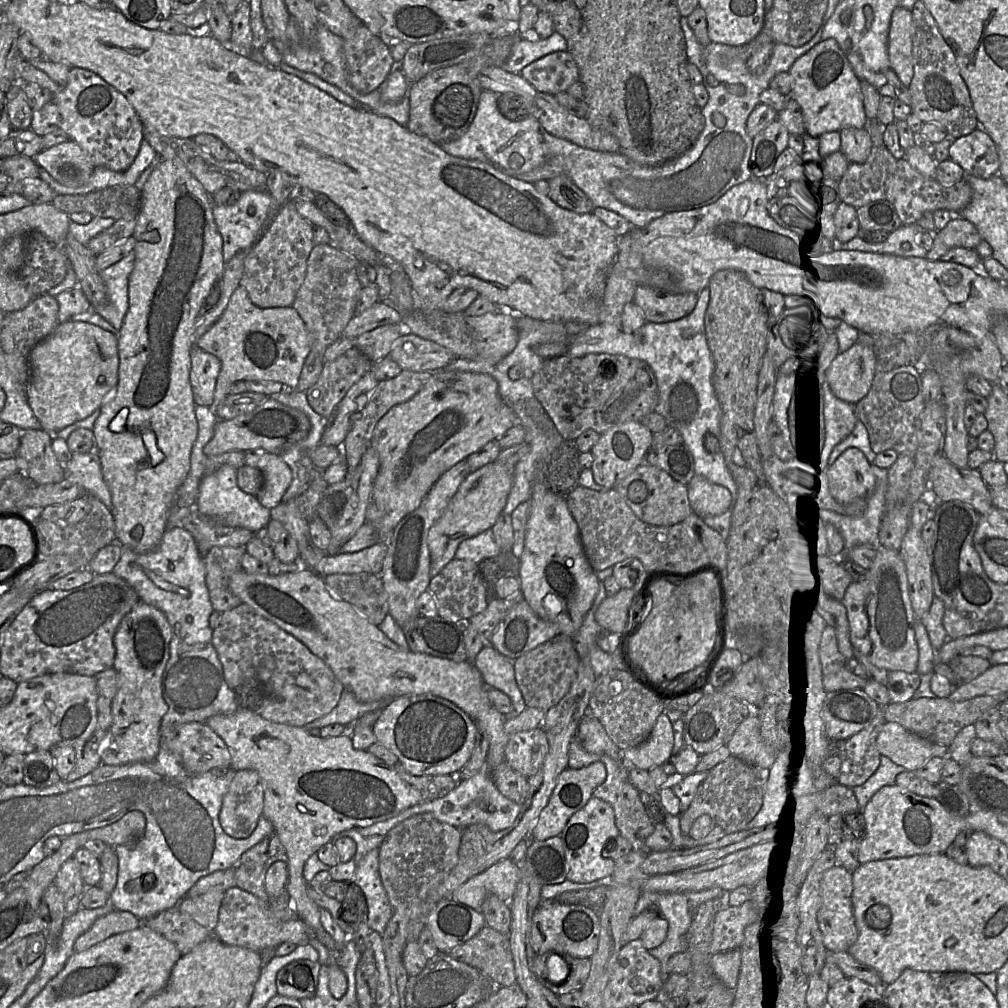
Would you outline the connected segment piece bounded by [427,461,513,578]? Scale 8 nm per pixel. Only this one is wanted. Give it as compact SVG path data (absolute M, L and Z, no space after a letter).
M496 461L470 472L449 500L442 516L428 531L427 543L430 551L430 578L436 576L454 559L459 544L485 530L489 530L507 500L513 482L513 467Z

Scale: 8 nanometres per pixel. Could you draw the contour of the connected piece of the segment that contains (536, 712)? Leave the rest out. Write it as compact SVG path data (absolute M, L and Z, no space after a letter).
M300 568L297 572L278 576L247 574L241 569L231 576L229 587L241 602L249 605L257 614L294 636L314 655L322 659L343 686L350 690L359 701L390 701L405 695L432 694L454 703L475 721L477 727L486 731L489 748L485 767L488 771L495 769L504 761L505 746L512 735L541 727L544 721L546 712L534 707L526 707L518 715L500 713L491 704L488 698L488 687L473 662L468 660L454 662L445 658L412 652L409 649L404 650L391 641L377 625L367 619L353 605L337 599L327 588L324 578L311 569Z

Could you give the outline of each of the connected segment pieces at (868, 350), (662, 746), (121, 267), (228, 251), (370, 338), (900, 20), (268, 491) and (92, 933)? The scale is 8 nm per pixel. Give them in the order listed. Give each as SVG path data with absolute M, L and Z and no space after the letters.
M859 343L839 352L827 366L825 378L843 401L856 404L868 393L876 366L873 347Z
M662 713L650 736L640 745L622 751L623 762L629 767L651 770L662 766L671 756L674 745L674 731L671 720Z
M132 250L100 273L107 289L108 300L93 310L117 330L117 336L129 307L128 280L134 266L135 253Z
M248 190L240 192L238 200L231 205L212 203L212 212L222 237L222 255L226 263L237 253L251 249L277 211L274 211L274 203L267 192Z
M383 325L356 337L354 348L374 363L388 356L391 346L401 335L401 326Z
M901 6L894 9L888 32L887 52L890 68L908 88L914 73L911 10Z
M264 452L258 468L264 478L261 491L257 494L259 503L269 511L282 503L282 497L291 484L291 470L280 456Z
M114 909L98 918L76 939L74 952L85 951L115 934L131 931L140 926L141 920L131 912Z

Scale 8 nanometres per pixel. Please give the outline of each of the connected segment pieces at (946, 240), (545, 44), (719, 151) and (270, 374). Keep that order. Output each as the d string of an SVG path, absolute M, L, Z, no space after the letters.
M953 216L941 230L933 232L932 248L927 252L929 260L939 260L954 247L975 249L982 240L976 226L960 216Z
M553 32L548 38L540 39L533 35L520 37L513 45L511 54L501 66L505 71L519 74L521 70L533 61L556 51L566 51L565 39Z
M824 14L816 33L808 42L799 47L774 44L769 62L764 71L761 74L752 74L746 66L746 61L751 56L750 42L740 46L710 42L707 46L702 46L697 42L690 29L687 17L681 16L680 26L685 38L687 61L698 68L703 78L702 85L705 86L709 94L708 102L701 108L705 118L705 126L690 149L658 166L640 165L620 153L607 153L578 146L547 132L532 115L520 121L510 121L503 118L497 108L500 94L487 89L483 89L480 94L475 117L465 134L455 141L443 143L439 146L448 155L489 163L504 174L530 184L534 184L539 180L548 181L564 174L591 200L594 208L602 207L614 211L629 221L633 228L642 228L666 214L710 205L733 186L751 178L749 160L753 138L746 131L747 119L753 109L759 104L760 94L769 88L770 80L778 73L788 72L796 59L821 41L821 35L828 19L826 14Z
M240 286L233 292L222 316L194 346L216 356L221 362L212 403L215 411L229 395L230 386L237 381L275 381L295 390L311 350L311 339L294 308L259 308L250 301L247 291Z

